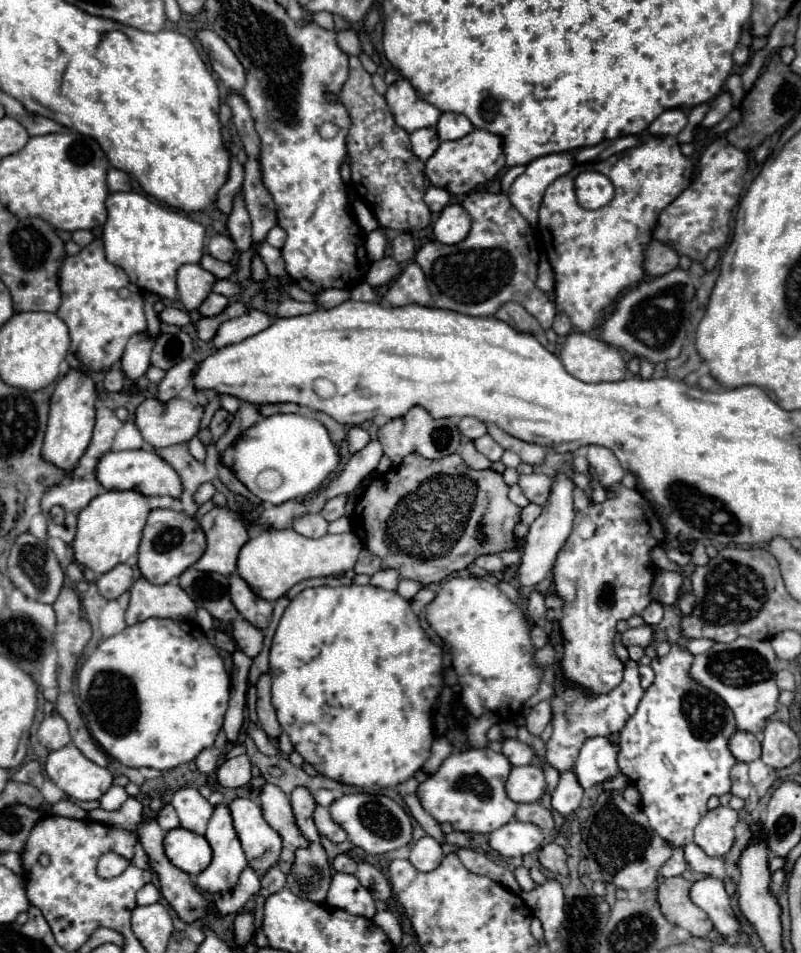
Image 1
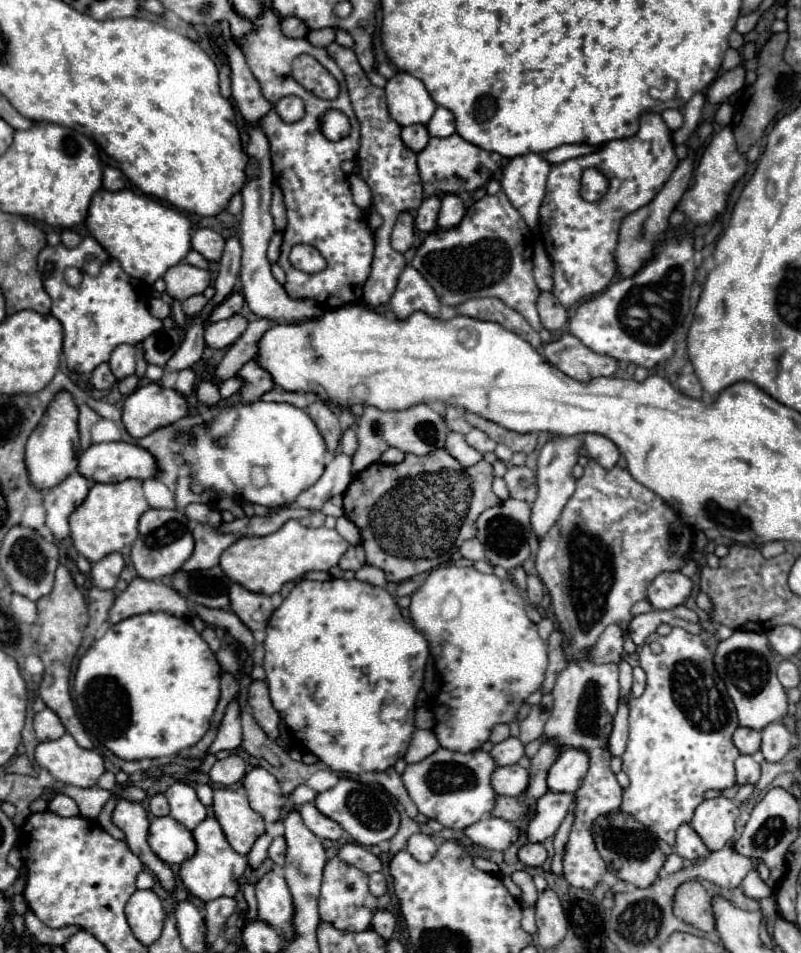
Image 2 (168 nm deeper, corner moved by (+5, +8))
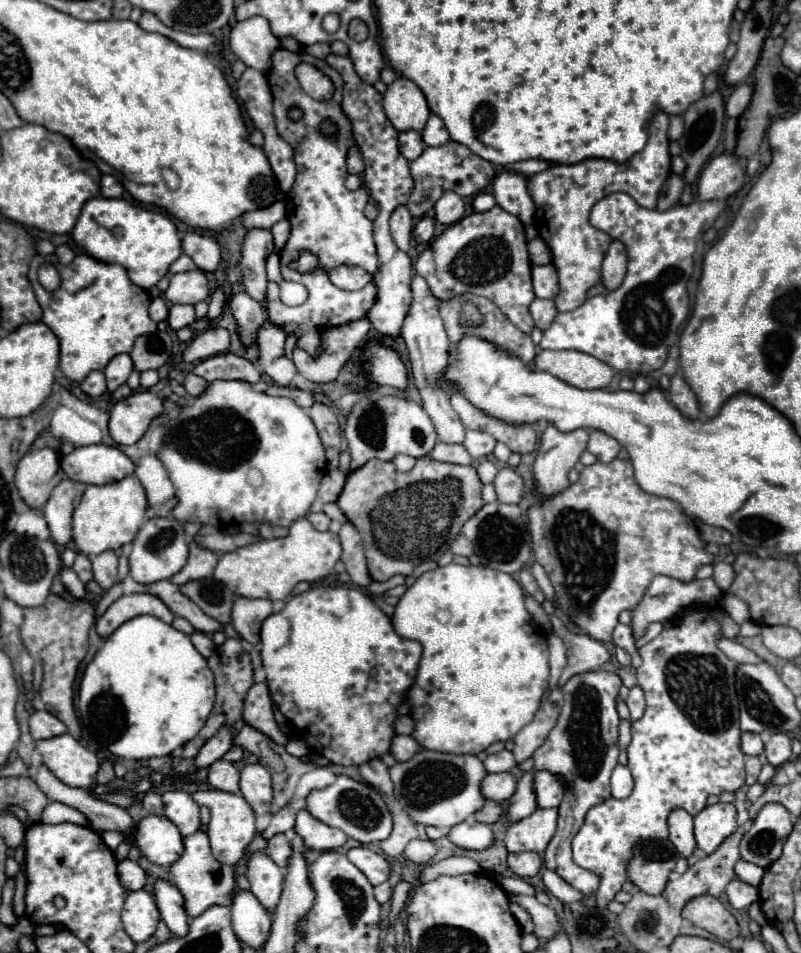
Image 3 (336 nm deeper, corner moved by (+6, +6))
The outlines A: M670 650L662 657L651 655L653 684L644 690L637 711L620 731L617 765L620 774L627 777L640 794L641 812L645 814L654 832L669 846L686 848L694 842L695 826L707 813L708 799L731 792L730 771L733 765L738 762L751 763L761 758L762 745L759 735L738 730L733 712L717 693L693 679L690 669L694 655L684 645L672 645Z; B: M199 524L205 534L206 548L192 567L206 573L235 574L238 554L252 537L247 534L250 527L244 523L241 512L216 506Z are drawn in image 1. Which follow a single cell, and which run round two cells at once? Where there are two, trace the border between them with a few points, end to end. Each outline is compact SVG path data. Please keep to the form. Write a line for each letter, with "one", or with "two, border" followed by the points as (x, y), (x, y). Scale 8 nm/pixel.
A: two, border (738, 730), (728, 739), (728, 749), (738, 761)
B: one

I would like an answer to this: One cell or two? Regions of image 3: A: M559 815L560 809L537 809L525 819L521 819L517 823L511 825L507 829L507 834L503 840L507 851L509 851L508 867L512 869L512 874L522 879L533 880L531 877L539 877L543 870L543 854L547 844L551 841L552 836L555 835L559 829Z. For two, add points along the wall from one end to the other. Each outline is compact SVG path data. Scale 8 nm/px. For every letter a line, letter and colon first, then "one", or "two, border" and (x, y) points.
A: two, border (509, 854), (511, 852), (531, 851), (542, 855)

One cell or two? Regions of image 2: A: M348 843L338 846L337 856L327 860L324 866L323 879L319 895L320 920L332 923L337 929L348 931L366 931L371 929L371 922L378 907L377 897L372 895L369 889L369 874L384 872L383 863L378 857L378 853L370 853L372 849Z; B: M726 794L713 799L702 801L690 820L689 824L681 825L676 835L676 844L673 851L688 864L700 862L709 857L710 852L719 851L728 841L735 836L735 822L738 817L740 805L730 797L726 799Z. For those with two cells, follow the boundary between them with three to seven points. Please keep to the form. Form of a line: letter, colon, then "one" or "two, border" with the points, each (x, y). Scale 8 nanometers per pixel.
A: two, border (337, 855), (340, 859), (368, 874)
B: two, border (689, 823), (691, 828), (711, 851)

